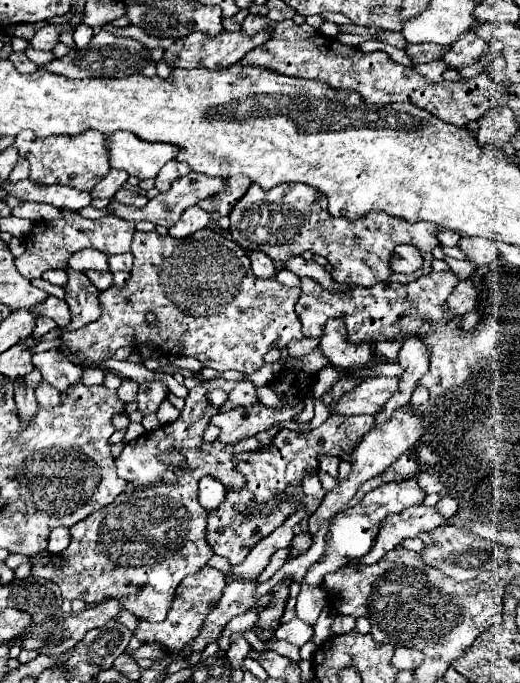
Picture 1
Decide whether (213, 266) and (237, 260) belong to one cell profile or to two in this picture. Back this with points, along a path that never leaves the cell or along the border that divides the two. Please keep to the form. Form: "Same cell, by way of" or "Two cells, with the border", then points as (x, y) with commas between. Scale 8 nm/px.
Same cell, by way of (225, 268)

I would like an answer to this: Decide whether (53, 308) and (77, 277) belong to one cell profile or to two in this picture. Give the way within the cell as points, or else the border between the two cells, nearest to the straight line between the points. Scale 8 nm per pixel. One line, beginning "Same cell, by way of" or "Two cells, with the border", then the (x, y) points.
Two cells, with the border (60, 328), (66, 327), (72, 321), (69, 306), (67, 305), (67, 302), (64, 299)

